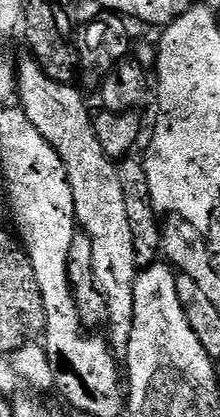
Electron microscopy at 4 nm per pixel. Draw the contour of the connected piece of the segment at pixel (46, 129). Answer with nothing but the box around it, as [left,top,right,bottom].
[16,60,138,351]

